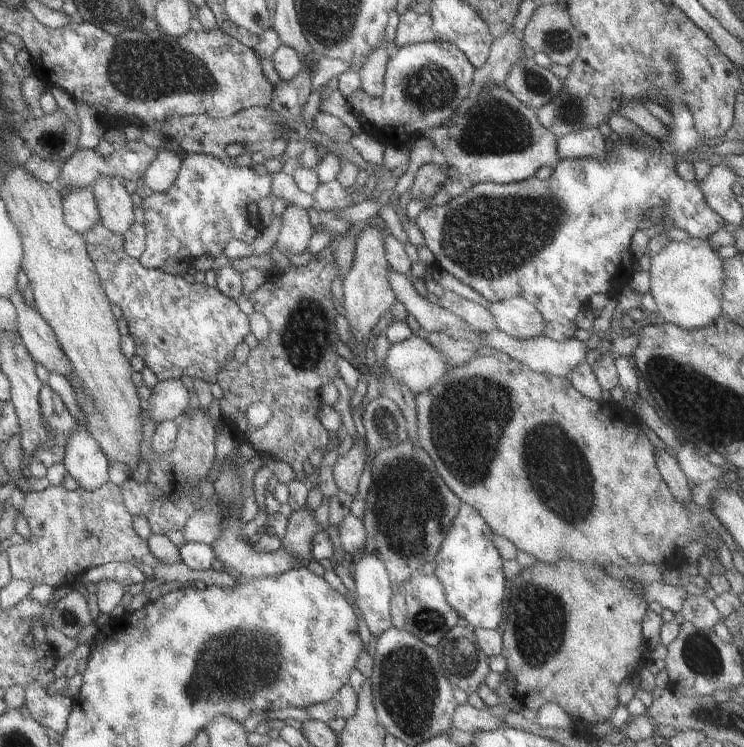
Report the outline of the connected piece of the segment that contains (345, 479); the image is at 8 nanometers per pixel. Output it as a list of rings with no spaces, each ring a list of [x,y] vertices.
[[[358,439],[351,449],[333,464],[333,481],[339,491],[353,495],[366,460],[366,445]]]

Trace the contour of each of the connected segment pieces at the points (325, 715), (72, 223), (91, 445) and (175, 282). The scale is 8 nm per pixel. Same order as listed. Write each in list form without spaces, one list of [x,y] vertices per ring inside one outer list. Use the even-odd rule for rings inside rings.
[[[344,685],[332,698],[326,702],[307,705],[303,711],[313,721],[327,723],[330,719],[341,718],[345,721],[350,718],[357,705],[357,693],[350,690],[348,685]]]
[[[90,186],[63,194],[62,220],[69,231],[81,238],[99,221],[96,201]]]
[[[83,428],[68,437],[64,450],[62,464],[78,489],[93,491],[108,482],[107,458]]]
[[[85,243],[85,247],[107,301],[116,304],[121,310],[128,334],[135,344],[135,353],[143,360],[144,366],[155,374],[157,380],[179,379],[183,374],[199,378],[206,384],[215,382],[216,371],[220,367],[225,368],[225,359],[233,355],[235,346],[250,332],[248,316],[243,314],[242,308],[218,292],[217,288],[210,288],[201,280],[187,284],[177,275],[165,274],[160,267],[143,267],[137,259],[130,258],[121,249],[115,251],[90,243]]]

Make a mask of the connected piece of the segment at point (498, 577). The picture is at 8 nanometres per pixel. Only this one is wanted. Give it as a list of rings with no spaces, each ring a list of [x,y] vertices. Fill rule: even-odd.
[[[461,504],[434,557],[433,574],[442,583],[446,602],[472,628],[495,629],[501,620],[505,578],[501,573],[502,558],[490,542],[492,534],[475,510]]]

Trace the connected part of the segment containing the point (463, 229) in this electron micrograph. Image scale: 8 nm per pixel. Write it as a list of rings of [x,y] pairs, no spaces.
[[[669,101],[668,109],[669,124],[664,126],[664,137],[657,140],[656,147],[652,149],[649,145],[644,145],[640,138],[629,139],[627,136],[621,136],[611,146],[611,150],[607,150],[602,159],[593,159],[590,157],[567,157],[559,159],[556,166],[553,167],[553,172],[549,178],[538,180],[535,177],[527,178],[525,181],[518,181],[508,184],[496,183],[476,183],[474,186],[468,187],[463,194],[450,198],[443,206],[427,206],[422,209],[413,220],[414,226],[419,229],[423,237],[423,245],[433,255],[435,269],[448,273],[452,278],[455,278],[460,284],[466,285],[470,290],[477,292],[482,298],[485,298],[490,304],[496,301],[503,301],[512,297],[523,298],[529,302],[544,321],[544,330],[542,336],[548,337],[555,341],[563,341],[569,339],[576,332],[576,326],[573,320],[577,312],[588,308],[588,299],[591,295],[601,293],[614,298],[621,292],[630,279],[630,276],[635,272],[635,260],[629,252],[630,237],[636,228],[649,225],[647,220],[648,213],[651,208],[661,208],[665,216],[665,223],[672,224],[673,227],[685,230],[689,237],[695,239],[707,239],[709,236],[720,232],[725,223],[723,220],[714,214],[703,199],[703,194],[695,181],[685,182],[677,176],[675,172],[676,159],[682,155],[690,153],[692,149],[701,147],[706,144],[706,141],[694,130],[692,124],[692,115],[688,107],[684,103],[678,101]]]

